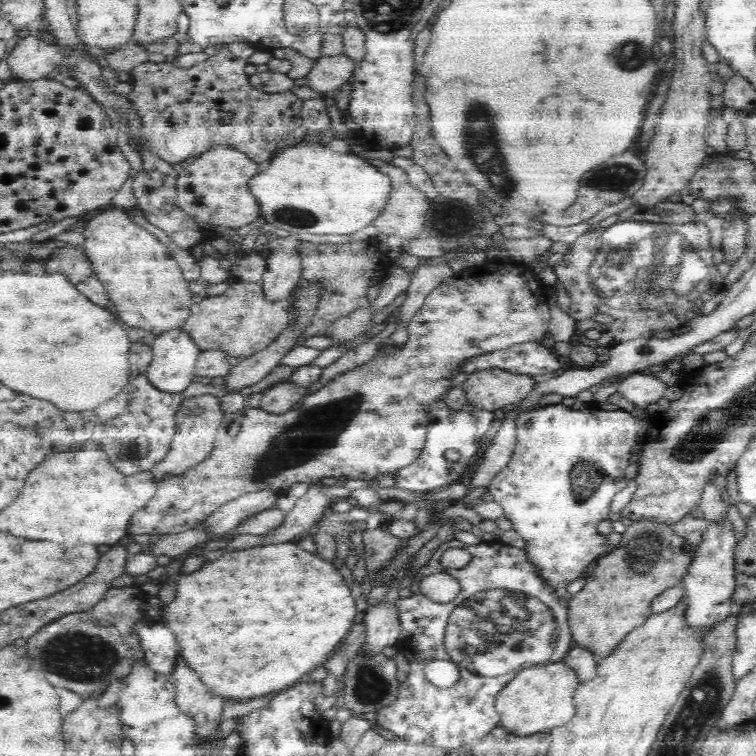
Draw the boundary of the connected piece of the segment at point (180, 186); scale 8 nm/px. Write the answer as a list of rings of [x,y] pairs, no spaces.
[[[210,143],[205,151],[197,155],[196,160],[189,166],[186,166],[178,174],[175,182],[177,190],[177,203],[186,214],[194,215],[198,220],[216,226],[227,226],[238,228],[249,224],[259,218],[259,208],[254,197],[248,192],[246,181],[252,176],[260,164],[252,162],[248,156],[242,154],[237,147],[226,143]]]

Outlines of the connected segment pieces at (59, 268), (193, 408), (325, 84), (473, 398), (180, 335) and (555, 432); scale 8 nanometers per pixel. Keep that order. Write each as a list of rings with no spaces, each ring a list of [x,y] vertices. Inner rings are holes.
[[[79,246],[53,247],[46,261],[47,270],[62,273],[72,283],[86,280],[92,273],[91,262]]]
[[[198,394],[198,396],[184,397],[174,411],[174,434],[171,438],[170,448],[151,469],[154,476],[160,480],[167,472],[183,473],[194,463],[204,460],[213,449],[214,439],[220,425],[227,420],[220,397],[214,394]]]
[[[345,55],[327,56],[314,63],[304,77],[305,86],[324,98],[333,96],[336,90],[346,84],[356,70],[357,62]]]
[[[478,367],[468,374],[463,387],[466,389],[468,402],[495,411],[523,397],[535,385],[535,382],[536,380],[531,374],[516,373],[516,371],[510,371],[506,367]]]
[[[184,326],[160,331],[153,340],[154,360],[147,370],[150,382],[166,391],[185,390],[192,382],[201,348]]]
[[[562,403],[541,405],[518,418],[518,446],[502,473],[494,476],[489,492],[505,511],[506,519],[513,523],[513,530],[526,541],[528,557],[543,569],[543,576],[562,588],[570,580],[580,578],[584,566],[612,550],[606,538],[596,534],[596,524],[608,519],[608,506],[614,495],[626,486],[624,470],[630,464],[630,453],[635,443],[638,420],[624,409],[604,410],[594,404],[578,410]]]

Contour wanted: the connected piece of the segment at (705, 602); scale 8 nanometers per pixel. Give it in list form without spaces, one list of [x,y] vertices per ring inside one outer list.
[[[728,514],[722,520],[707,522],[704,536],[700,544],[693,549],[693,559],[681,582],[688,602],[686,621],[692,625],[704,625],[708,630],[716,621],[726,618],[740,607],[729,601],[737,585],[735,574],[736,548],[741,540],[734,522],[730,522]]]

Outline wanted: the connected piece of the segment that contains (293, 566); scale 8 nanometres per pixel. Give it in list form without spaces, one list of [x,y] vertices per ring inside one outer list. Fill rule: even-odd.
[[[286,541],[254,546],[254,548],[248,548],[242,552],[224,554],[218,560],[206,564],[202,570],[182,576],[175,598],[166,606],[162,621],[174,631],[177,644],[180,646],[179,649],[182,650],[186,662],[190,662],[190,666],[194,670],[198,670],[198,674],[200,674],[200,678],[204,678],[203,681],[208,686],[208,690],[213,695],[241,702],[242,698],[246,700],[248,696],[261,697],[262,694],[271,694],[274,690],[282,690],[286,686],[292,686],[299,682],[303,674],[323,665],[330,659],[330,654],[339,648],[342,640],[348,636],[352,626],[361,618],[361,611],[361,601],[354,598],[346,578],[340,574],[340,570],[334,566],[332,561],[317,553],[312,554],[312,552],[304,550],[298,541]]]

